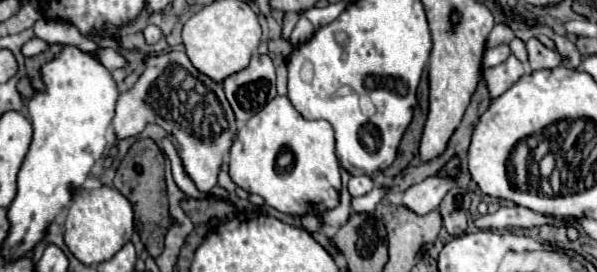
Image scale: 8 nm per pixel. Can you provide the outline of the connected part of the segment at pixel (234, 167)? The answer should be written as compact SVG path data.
M287 96L273 98L259 114L255 114L245 126L241 126L239 138L233 142L229 152L229 174L239 188L247 190L249 194L263 196L269 206L285 214L319 216L327 208L335 208L339 204L341 174L339 160L335 156L333 128L327 120L305 120L293 108Z

